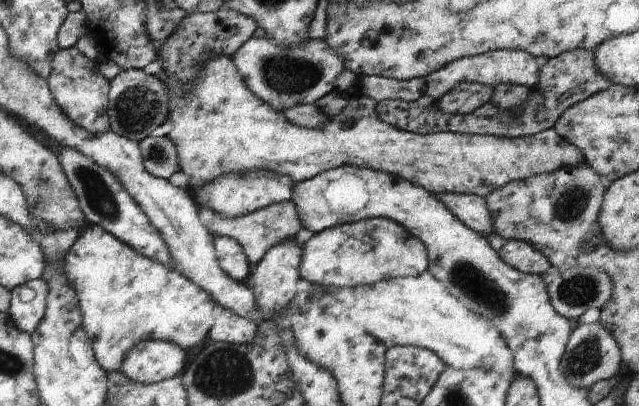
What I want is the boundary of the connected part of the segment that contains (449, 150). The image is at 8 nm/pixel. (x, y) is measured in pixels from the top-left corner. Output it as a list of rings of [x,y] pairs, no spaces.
[[[211,56],[206,59],[198,79],[189,90],[185,90],[172,78],[161,74],[159,76],[159,80],[170,93],[172,107],[167,119],[173,121],[173,129],[166,136],[174,143],[180,171],[189,177],[189,187],[193,188],[224,173],[271,170],[290,177],[294,182],[300,182],[331,168],[352,165],[403,178],[432,194],[443,192],[483,197],[509,182],[545,175],[559,168],[574,168],[584,162],[583,154],[574,145],[559,137],[553,128],[518,138],[455,132],[414,134],[382,122],[375,111],[376,103],[371,99],[365,101],[369,105],[353,102],[345,106],[337,116],[329,118],[320,128],[302,128],[289,123],[281,112],[276,112],[255,97],[244,86],[233,61],[227,56]]]

